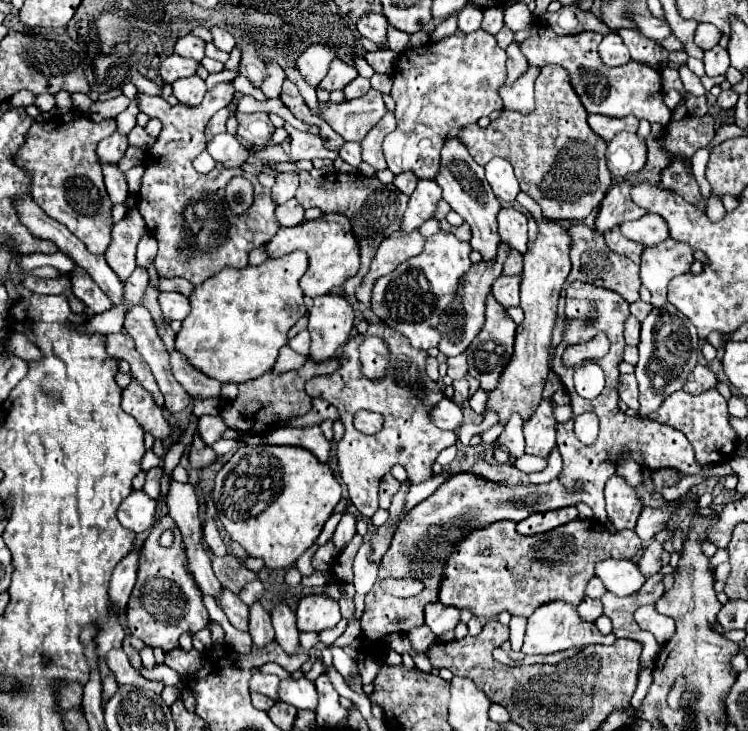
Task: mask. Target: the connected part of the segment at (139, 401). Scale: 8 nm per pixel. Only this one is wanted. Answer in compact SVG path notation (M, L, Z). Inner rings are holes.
M133 379L123 391L121 407L125 413L133 415L155 439L167 439L173 433L173 427L161 415L159 405L153 405L153 397L149 397L149 393L145 393L145 389L141 389L141 385L137 385Z

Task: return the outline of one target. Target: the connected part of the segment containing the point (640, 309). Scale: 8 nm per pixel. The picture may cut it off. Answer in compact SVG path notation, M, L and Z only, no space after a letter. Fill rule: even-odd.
M641 299L631 303L629 305L630 312L640 322L642 322L653 310L653 306L650 303L644 302Z

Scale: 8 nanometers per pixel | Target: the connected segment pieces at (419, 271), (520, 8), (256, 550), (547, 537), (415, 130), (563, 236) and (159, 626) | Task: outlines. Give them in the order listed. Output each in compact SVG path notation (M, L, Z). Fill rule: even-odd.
M439 231L437 235L431 235L421 255L407 259L405 263L397 265L393 273L387 273L385 277L379 277L375 281L371 293L373 313L385 325L403 333L413 347L437 347L441 341L441 333L437 329L441 311L449 307L449 301L453 301L453 297L457 295L463 273L471 269L471 251L471 245L459 241L453 233Z
M513 3L511 7L505 9L505 25L513 31L519 29L531 31L529 39L519 43L521 53L527 57L527 63L539 69L545 65L561 65L569 73L571 85L587 113L599 113L607 117L635 115L637 119L647 119L659 125L667 125L671 121L671 109L663 103L661 75L655 69L649 69L647 65L641 63L607 67L599 57L598 47L603 39L600 33L583 31L577 35L557 35L553 29L535 21L533 13L523 3Z
M249 445L247 449L237 451L217 473L213 501L217 507L217 517L227 529L229 537L237 541L249 557L265 561L269 569L289 569L295 561L315 543L325 521L333 513L335 505L341 499L341 485L333 475L333 469L325 463L319 463L313 453L301 447L271 447L271 445Z
M597 519L569 521L569 525L549 533L529 537L517 533L513 521L499 521L471 533L457 545L457 553L447 561L439 601L485 619L493 619L503 611L529 617L537 607L557 599L579 605L589 579L595 577L595 563L607 557L631 559L639 549L641 539L635 531L609 533Z
M483 29L473 33L457 31L437 43L399 53L391 89L391 97L397 103L397 129L383 141L389 169L395 175L411 171L419 179L435 179L449 129L477 123L495 109L503 109L499 87L507 77L505 61L507 53L497 45L497 39Z
M519 193L516 200L537 219L539 237L533 245L529 245L529 251L525 253L525 269L521 277L521 309L525 313L525 321L517 327L513 357L505 367L505 371L501 373L497 387L489 391L489 399L485 407L485 413L487 411L497 413L501 425L507 425L513 413L519 413L523 421L529 421L539 401L543 399L541 393L549 373L549 351L551 351L551 335L557 321L559 293L561 293L563 281L571 271L571 261L569 261L571 239L567 231L557 223L544 219L540 206L525 193Z
M169 515L161 517L161 523L157 529L149 533L149 537L143 543L143 555L139 561L139 573L135 589L127 603L127 627L133 637L141 639L151 649L161 647L165 653L179 647L179 637L183 633L195 635L197 631L205 629L209 625L209 613L203 605L203 595L187 569L187 553L185 553L185 541L181 537L181 531L177 525L173 525L173 519ZM171 529L175 533L175 541L171 547L163 547L159 543L161 531Z

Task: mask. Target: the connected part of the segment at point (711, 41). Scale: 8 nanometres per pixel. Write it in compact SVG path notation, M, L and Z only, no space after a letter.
M699 23L697 31L695 31L695 45L699 45L701 49L711 49L713 45L717 45L721 39L719 29L715 29L711 23Z

